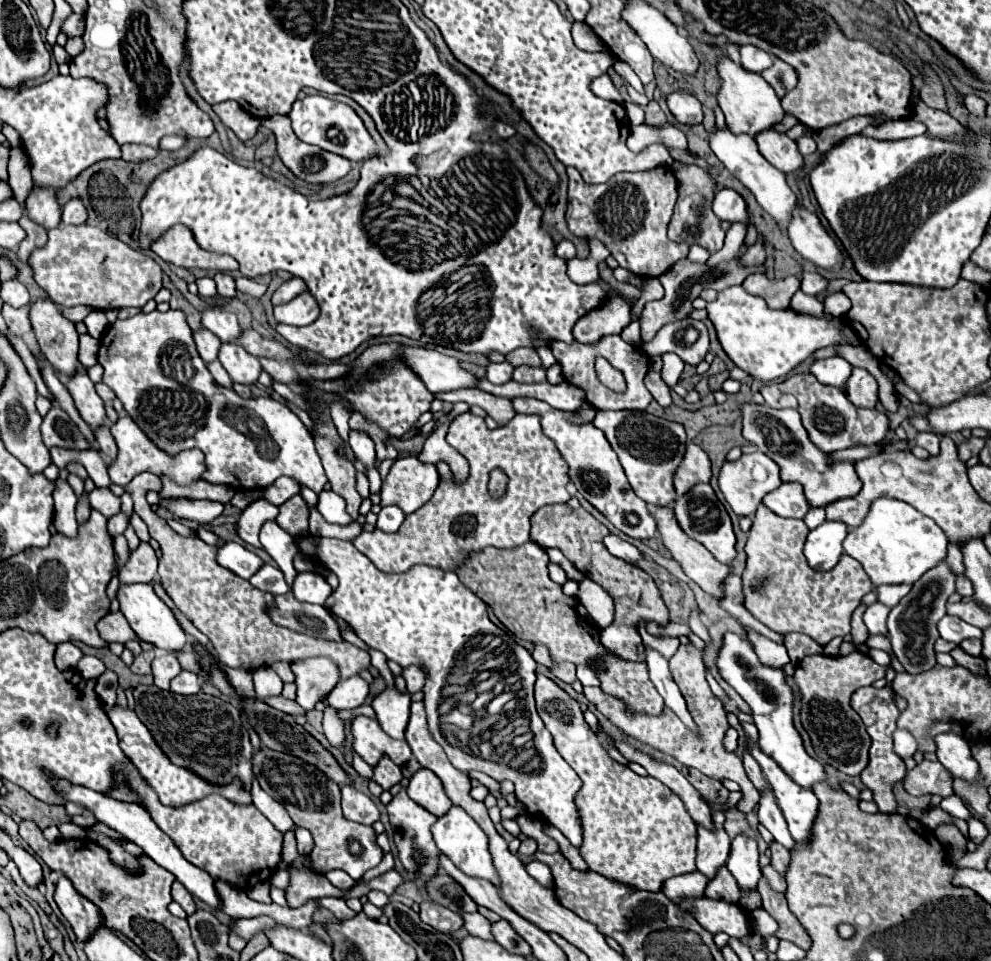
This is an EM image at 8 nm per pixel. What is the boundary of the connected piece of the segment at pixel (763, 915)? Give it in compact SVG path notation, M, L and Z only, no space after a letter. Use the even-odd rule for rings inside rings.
M757 908L751 912L751 924L753 924L753 932L757 932L761 936L771 936L779 928L777 922L763 908Z

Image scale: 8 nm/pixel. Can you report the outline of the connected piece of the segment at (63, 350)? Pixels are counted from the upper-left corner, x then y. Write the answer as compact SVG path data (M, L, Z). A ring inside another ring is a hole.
M37 300L31 304L29 318L43 356L51 362L61 380L71 380L81 366L75 324L61 316L61 310L53 300Z

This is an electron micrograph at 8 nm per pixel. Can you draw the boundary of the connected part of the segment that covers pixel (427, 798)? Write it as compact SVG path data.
M419 768L413 776L411 782L407 786L407 794L421 804L423 808L427 808L431 814L439 816L445 814L451 808L451 800L447 798L443 784L439 782L439 778L435 778L435 774L431 774L431 770L427 768Z

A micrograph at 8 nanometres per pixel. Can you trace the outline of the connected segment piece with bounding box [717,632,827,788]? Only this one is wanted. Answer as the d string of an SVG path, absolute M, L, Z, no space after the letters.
M727 632L723 640L721 654L717 658L717 666L721 676L741 694L741 698L751 706L755 726L759 728L759 748L771 756L781 770L803 788L811 788L819 782L827 780L827 772L821 762L813 760L805 748L799 732L793 726L793 692L785 682L783 670L767 668L757 660L753 646L747 640L741 640L737 634Z

